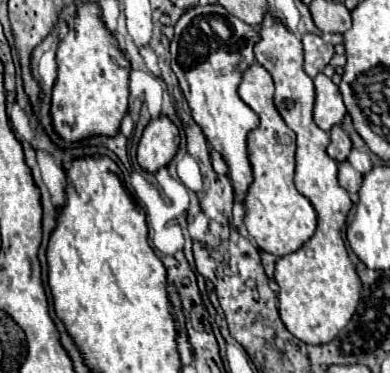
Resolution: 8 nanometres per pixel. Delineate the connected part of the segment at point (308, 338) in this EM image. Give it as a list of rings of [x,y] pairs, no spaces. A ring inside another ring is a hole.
[[[270,16],[270,22],[264,22],[258,30],[258,42],[254,46],[256,62],[262,64],[274,78],[276,94],[274,104],[284,118],[284,122],[296,132],[296,188],[304,194],[316,214],[318,228],[314,236],[296,252],[282,256],[276,262],[274,280],[280,286],[278,292],[278,310],[284,326],[306,344],[326,344],[330,342],[352,318],[358,300],[360,300],[360,278],[354,264],[350,262],[346,244],[342,240],[342,226],[352,208],[348,192],[338,184],[338,164],[326,154],[330,136],[314,124],[314,82],[304,72],[302,64],[302,42],[296,38],[278,18]]]

